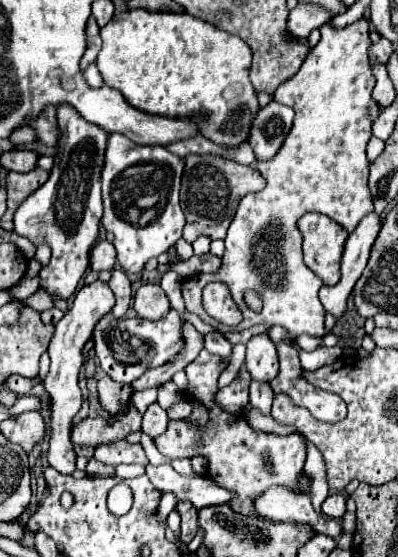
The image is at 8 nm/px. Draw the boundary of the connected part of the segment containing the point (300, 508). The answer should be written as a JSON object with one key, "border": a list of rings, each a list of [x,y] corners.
{"border":[[[273,485],[265,493],[257,495],[253,499],[253,507],[259,515],[265,515],[269,519],[279,519],[279,521],[299,521],[299,523],[309,523],[317,533],[325,533],[333,537],[335,541],[341,535],[341,525],[333,519],[325,521],[321,519],[311,501],[309,495],[297,489],[289,489],[283,485]]]}

